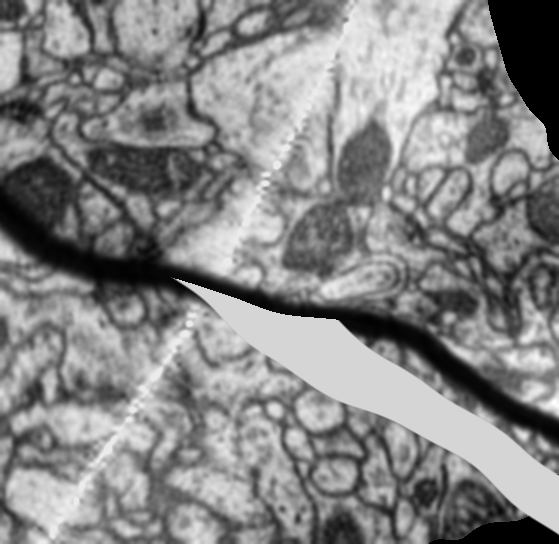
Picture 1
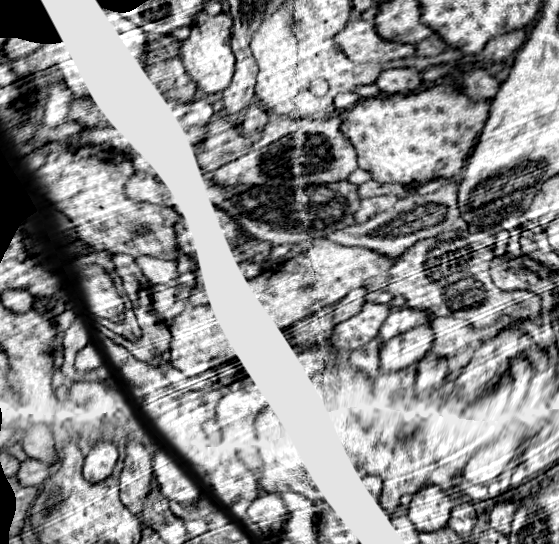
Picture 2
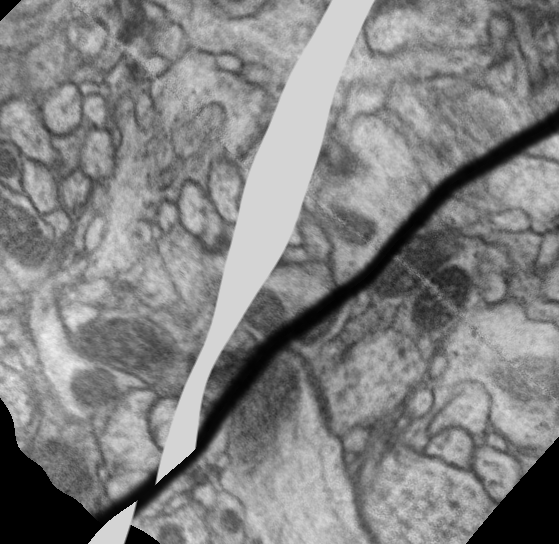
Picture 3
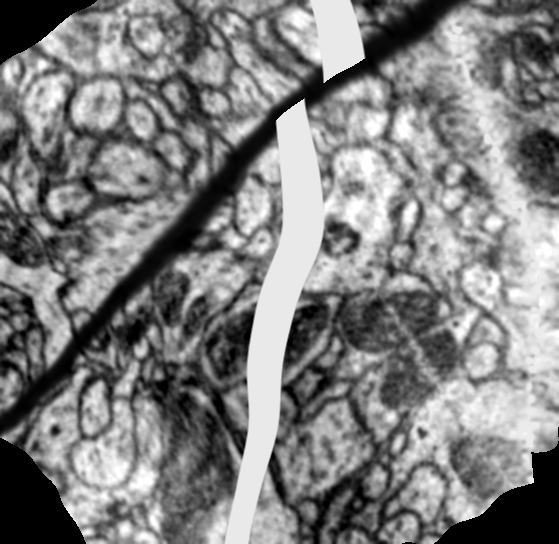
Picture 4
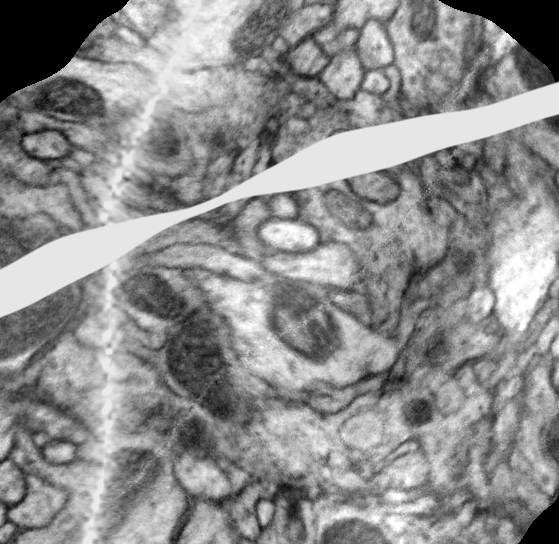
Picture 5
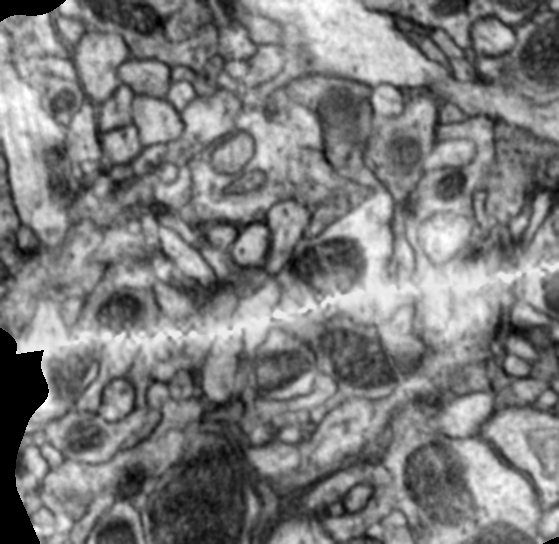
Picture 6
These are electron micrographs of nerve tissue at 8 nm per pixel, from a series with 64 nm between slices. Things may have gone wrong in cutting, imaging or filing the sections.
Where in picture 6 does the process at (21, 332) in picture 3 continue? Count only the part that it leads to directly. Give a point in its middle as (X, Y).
(9, 254)

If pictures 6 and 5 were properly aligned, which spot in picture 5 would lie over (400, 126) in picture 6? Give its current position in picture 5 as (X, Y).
(460, 330)

